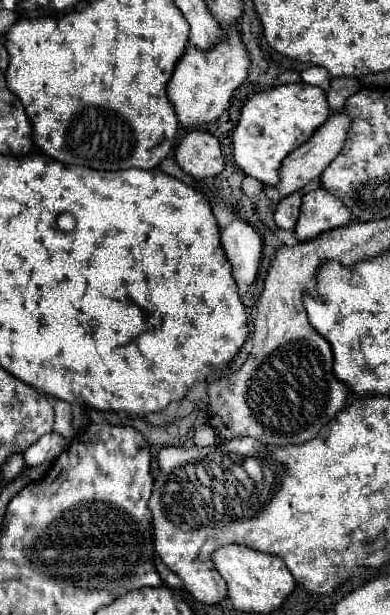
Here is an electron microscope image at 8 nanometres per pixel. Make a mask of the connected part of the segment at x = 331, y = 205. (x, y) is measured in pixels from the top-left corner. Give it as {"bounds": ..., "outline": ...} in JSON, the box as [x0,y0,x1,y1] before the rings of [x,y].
{"bounds":[295,187,349,241],"outline":[[[317,187],[307,191],[301,199],[301,215],[295,227],[295,235],[299,241],[309,241],[325,229],[343,227],[349,225],[349,221],[349,207],[339,201],[339,197],[335,197],[333,193],[327,193],[327,189]]]}

